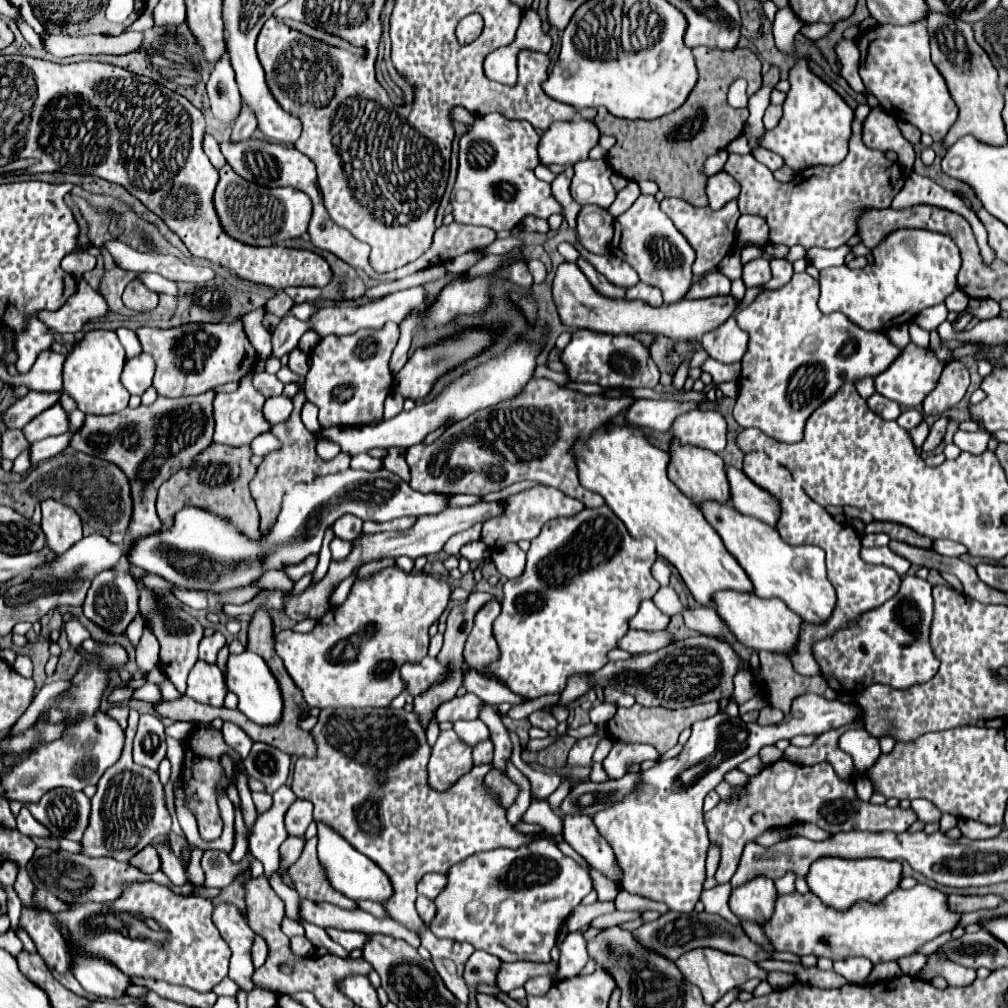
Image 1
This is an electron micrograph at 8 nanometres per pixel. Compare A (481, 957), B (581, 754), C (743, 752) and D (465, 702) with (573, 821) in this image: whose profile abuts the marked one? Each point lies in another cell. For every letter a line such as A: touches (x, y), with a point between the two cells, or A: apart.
A: apart
B: apart
C: touches (610, 846)
D: apart

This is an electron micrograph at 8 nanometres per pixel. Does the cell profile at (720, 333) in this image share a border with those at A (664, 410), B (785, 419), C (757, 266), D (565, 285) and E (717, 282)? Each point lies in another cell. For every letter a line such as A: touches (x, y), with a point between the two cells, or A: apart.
A: apart
B: touches (743, 331)
C: apart
D: touches (716, 327)
E: apart

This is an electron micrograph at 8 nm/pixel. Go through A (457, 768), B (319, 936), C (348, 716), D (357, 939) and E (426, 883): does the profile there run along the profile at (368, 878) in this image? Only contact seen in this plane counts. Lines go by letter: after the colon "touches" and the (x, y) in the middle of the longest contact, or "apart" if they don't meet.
A: apart
B: apart
C: touches (363, 855)
D: apart
E: apart

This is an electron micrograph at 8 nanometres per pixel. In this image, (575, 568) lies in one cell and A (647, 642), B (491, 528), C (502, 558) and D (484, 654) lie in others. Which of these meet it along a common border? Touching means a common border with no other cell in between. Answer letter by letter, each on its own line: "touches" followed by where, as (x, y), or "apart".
A: touches (622, 637)
B: touches (556, 517)
C: touches (523, 568)
D: touches (495, 639)

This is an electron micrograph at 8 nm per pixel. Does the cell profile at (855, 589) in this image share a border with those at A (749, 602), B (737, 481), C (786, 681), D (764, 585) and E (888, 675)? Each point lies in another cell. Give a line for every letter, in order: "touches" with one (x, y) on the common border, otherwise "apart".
A: touches (797, 641)
B: touches (765, 491)
C: touches (796, 671)
D: touches (826, 572)
E: touches (848, 623)

